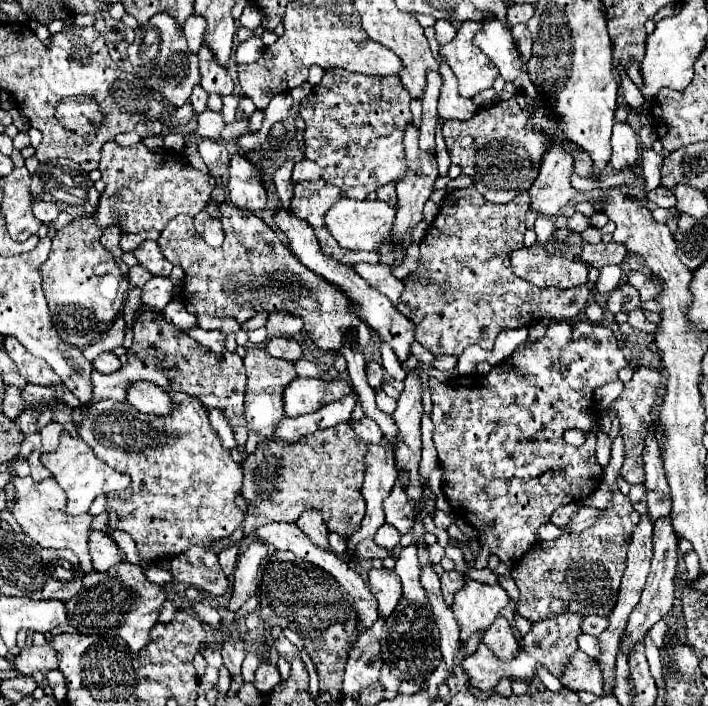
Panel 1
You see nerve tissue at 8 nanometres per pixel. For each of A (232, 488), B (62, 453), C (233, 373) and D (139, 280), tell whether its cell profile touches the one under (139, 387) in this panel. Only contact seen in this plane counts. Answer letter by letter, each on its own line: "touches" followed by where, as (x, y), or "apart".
A: touches (148, 413)
B: apart
C: touches (147, 381)
D: apart

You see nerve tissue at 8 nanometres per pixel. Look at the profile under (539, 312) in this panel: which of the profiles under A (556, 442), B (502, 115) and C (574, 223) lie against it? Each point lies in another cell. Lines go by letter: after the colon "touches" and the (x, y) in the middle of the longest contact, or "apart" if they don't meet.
A: touches (561, 320)
B: touches (494, 201)
C: apart

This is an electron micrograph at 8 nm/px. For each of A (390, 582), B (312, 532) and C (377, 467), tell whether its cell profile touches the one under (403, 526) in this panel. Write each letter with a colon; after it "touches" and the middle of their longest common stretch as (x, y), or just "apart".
A: apart
B: apart
C: touches (387, 497)

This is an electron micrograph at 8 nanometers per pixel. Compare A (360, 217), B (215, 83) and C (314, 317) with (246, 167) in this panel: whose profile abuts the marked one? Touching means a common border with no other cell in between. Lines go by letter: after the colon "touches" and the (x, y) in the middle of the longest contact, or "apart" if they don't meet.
A: apart
B: apart
C: touches (240, 207)

